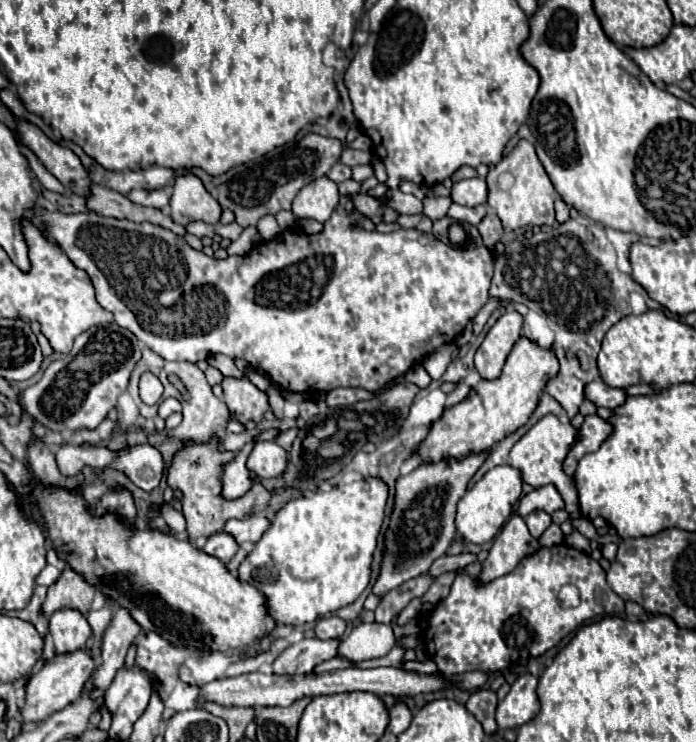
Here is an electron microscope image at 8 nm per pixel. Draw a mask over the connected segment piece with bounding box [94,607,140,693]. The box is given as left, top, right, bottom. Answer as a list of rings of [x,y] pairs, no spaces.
[[[118,607],[104,635],[102,665],[98,665],[94,671],[94,685],[98,685],[102,693],[108,689],[110,681],[114,679],[114,673],[124,665],[126,651],[134,643],[138,633],[140,625],[130,617],[130,611],[126,607]]]

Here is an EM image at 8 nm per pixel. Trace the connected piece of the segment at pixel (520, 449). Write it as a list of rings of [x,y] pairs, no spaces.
[[[544,415],[534,427],[530,427],[518,439],[518,443],[512,447],[510,459],[508,459],[508,463],[522,473],[522,479],[528,485],[532,485],[532,487],[542,487],[548,483],[556,485],[564,499],[564,505],[566,505],[564,509],[568,513],[578,511],[578,491],[576,491],[572,477],[568,477],[562,471],[562,461],[566,459],[566,449],[570,449],[570,445],[574,443],[574,433],[576,433],[576,429],[570,423],[562,423],[556,415]]]

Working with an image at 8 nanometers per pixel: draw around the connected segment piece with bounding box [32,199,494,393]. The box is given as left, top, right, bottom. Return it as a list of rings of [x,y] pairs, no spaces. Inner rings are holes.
[[[342,199],[340,205],[334,209],[332,217],[324,223],[320,233],[308,235],[302,229],[288,229],[282,231],[272,241],[262,241],[254,245],[246,255],[228,256],[226,259],[208,257],[202,251],[192,249],[184,237],[152,225],[152,223],[134,223],[128,219],[112,219],[102,217],[96,213],[60,213],[48,211],[44,207],[32,209],[32,219],[42,225],[52,241],[56,241],[62,251],[70,257],[74,265],[84,269],[96,289],[98,303],[114,313],[114,321],[124,329],[130,329],[142,343],[146,343],[152,351],[162,355],[168,361],[190,361],[198,363],[214,353],[228,355],[232,359],[244,359],[254,369],[264,373],[272,383],[276,383],[284,391],[332,391],[338,387],[362,387],[366,391],[376,391],[390,383],[392,379],[404,375],[414,363],[418,363],[424,355],[432,353],[436,347],[444,343],[452,343],[466,327],[466,323],[478,313],[478,309],[488,301],[488,289],[492,281],[492,265],[494,253],[488,247],[456,247],[438,241],[432,233],[422,233],[418,229],[400,229],[394,233],[378,233],[378,231],[364,231],[356,223],[362,219],[358,211],[346,211],[346,201]]]

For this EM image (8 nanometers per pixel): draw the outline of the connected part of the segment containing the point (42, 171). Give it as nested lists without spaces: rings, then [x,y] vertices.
[[[18,141],[18,145],[20,145],[20,153],[26,157],[26,161],[28,161],[28,165],[30,165],[30,169],[36,173],[36,177],[40,179],[40,183],[46,187],[46,189],[50,189],[50,191],[56,191],[56,193],[62,193],[64,189],[62,189],[62,185],[60,185],[60,181],[38,161],[38,157],[34,157],[34,153],[30,153],[30,149],[22,149],[22,143]]]

